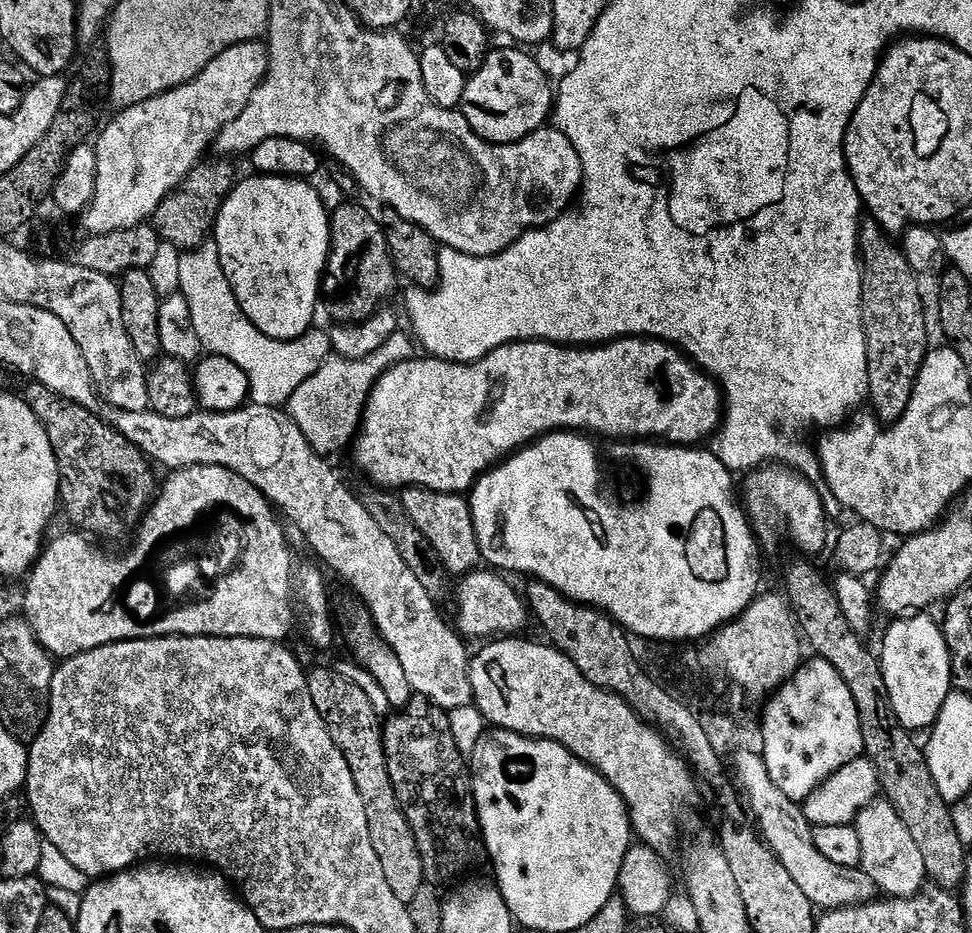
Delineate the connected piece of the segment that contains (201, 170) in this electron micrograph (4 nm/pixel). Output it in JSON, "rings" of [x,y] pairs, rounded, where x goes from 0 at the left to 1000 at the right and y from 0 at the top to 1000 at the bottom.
{"rings":[[[222,169],[219,176],[214,175],[203,176],[198,185],[185,196],[185,200],[166,217],[158,233],[158,243],[166,258],[178,262],[186,271],[199,270],[201,266],[215,260],[224,229],[245,196],[243,180],[239,177],[242,175],[238,170]]]}

